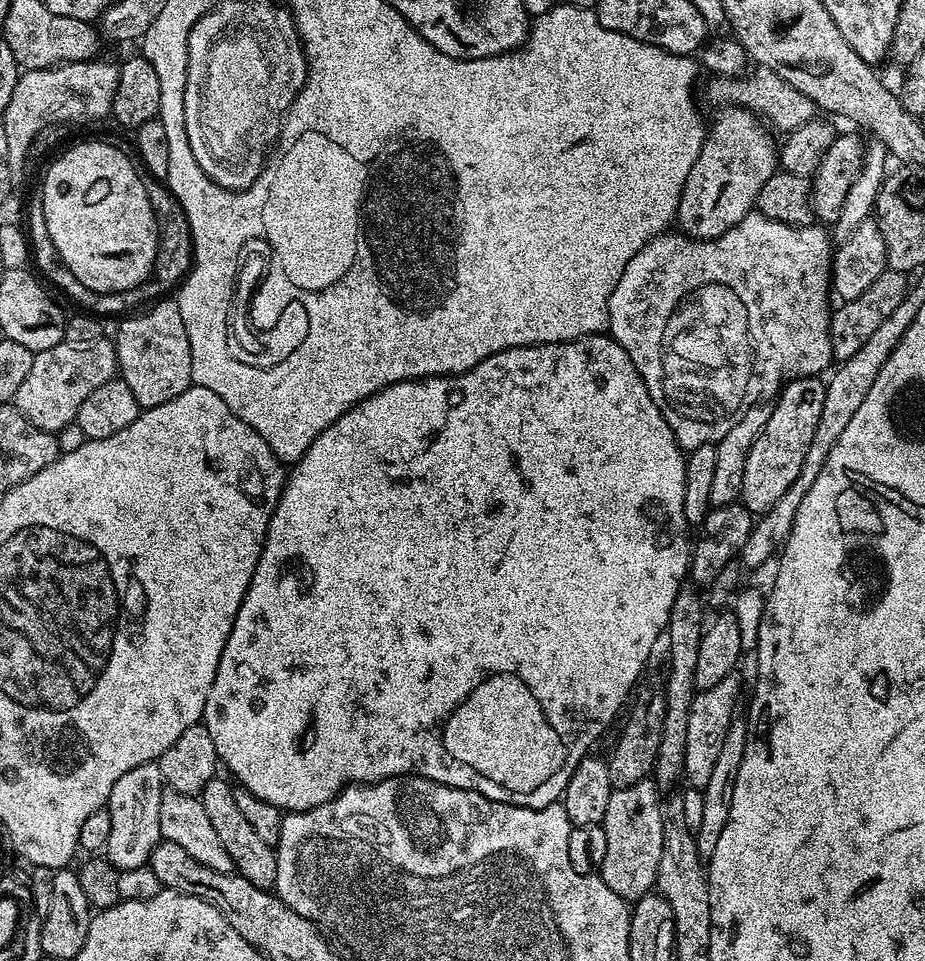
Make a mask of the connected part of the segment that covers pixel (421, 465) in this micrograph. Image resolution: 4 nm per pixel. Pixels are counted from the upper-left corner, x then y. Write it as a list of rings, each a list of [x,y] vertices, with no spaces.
[[[608,334],[583,336],[581,340],[569,340],[566,344],[531,344],[507,348],[506,351],[486,358],[478,366],[458,376],[425,376],[423,380],[403,380],[367,396],[350,411],[342,413],[329,428],[322,430],[322,434],[314,438],[306,454],[302,454],[302,458],[291,465],[287,473],[280,501],[276,504],[268,523],[268,532],[264,535],[264,549],[260,561],[242,598],[242,606],[234,618],[230,638],[222,650],[214,682],[206,698],[202,723],[214,741],[217,761],[232,771],[231,779],[239,787],[245,788],[262,802],[268,802],[270,806],[285,813],[305,812],[317,808],[330,802],[339,792],[353,784],[375,784],[376,781],[391,776],[421,776],[451,788],[465,788],[491,800],[503,804],[517,804],[523,808],[544,808],[547,804],[557,803],[567,790],[575,768],[593,751],[592,743],[611,726],[620,703],[633,695],[637,687],[636,679],[643,674],[644,663],[651,658],[656,643],[659,640],[661,643],[668,627],[674,598],[678,598],[680,589],[689,575],[690,525],[686,522],[682,510],[686,486],[685,459],[680,443],[674,438],[667,419],[662,418],[658,406],[650,398],[630,354],[626,354],[620,343]]]

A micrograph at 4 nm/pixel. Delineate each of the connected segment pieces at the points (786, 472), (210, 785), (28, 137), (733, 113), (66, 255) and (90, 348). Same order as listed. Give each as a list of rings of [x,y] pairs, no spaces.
[[[797,376],[789,379],[779,389],[772,404],[770,422],[766,422],[764,433],[756,439],[754,446],[748,451],[746,458],[746,474],[742,474],[742,490],[740,500],[745,508],[753,514],[763,514],[790,490],[790,482],[798,478],[798,470],[802,470],[802,458],[806,458],[806,450],[810,450],[810,442],[814,442],[814,430],[818,427],[818,417],[822,415],[822,402],[826,402],[824,393],[825,381],[820,376]]]
[[[214,778],[206,782],[206,786],[200,791],[198,798],[202,802],[202,810],[206,810],[206,818],[210,818],[210,826],[214,826],[218,838],[222,841],[222,847],[226,849],[226,854],[230,854],[239,876],[259,888],[275,889],[278,878],[276,849],[273,845],[262,842],[262,838],[258,838],[248,819],[238,810],[238,802],[234,802],[233,785],[227,779],[220,779]]]
[[[97,58],[58,64],[55,68],[33,68],[25,71],[10,94],[10,102],[2,113],[2,126],[6,130],[10,158],[10,174],[16,178],[33,151],[36,135],[51,124],[67,125],[68,120],[100,120],[112,111],[114,90],[118,90],[120,64]]]
[[[725,108],[728,109],[707,129],[704,145],[694,166],[690,166],[686,186],[682,186],[680,204],[676,207],[675,223],[680,224],[679,231],[693,240],[713,240],[726,234],[726,230],[738,226],[738,222],[742,222],[742,218],[755,209],[758,190],[762,190],[762,186],[766,186],[768,179],[778,171],[778,144],[772,141],[771,131],[764,132],[765,125],[761,117],[747,108]]]
[[[104,140],[76,144],[49,166],[44,185],[38,188],[46,229],[61,263],[97,294],[119,294],[138,287],[152,275],[158,250],[155,212],[142,184],[141,169],[129,156]]]
[[[101,338],[89,344],[67,342],[42,350],[32,357],[32,365],[18,386],[14,406],[27,420],[42,430],[60,434],[67,424],[76,419],[78,410],[98,386],[117,379],[116,346],[111,339]]]

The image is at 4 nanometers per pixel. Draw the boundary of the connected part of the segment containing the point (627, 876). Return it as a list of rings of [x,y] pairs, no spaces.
[[[639,780],[634,786],[612,791],[602,827],[606,834],[606,858],[602,858],[598,869],[600,880],[625,902],[641,900],[655,889],[658,862],[662,862],[664,814],[662,792],[656,781]]]

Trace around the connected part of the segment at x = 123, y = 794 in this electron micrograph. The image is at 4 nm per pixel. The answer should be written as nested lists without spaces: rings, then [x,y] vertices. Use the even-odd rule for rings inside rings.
[[[156,762],[134,766],[134,770],[126,770],[126,774],[122,774],[118,782],[114,782],[114,790],[110,790],[106,805],[110,816],[106,859],[120,872],[145,867],[160,843],[162,837],[158,810],[165,788],[164,776],[160,773],[159,763]]]

